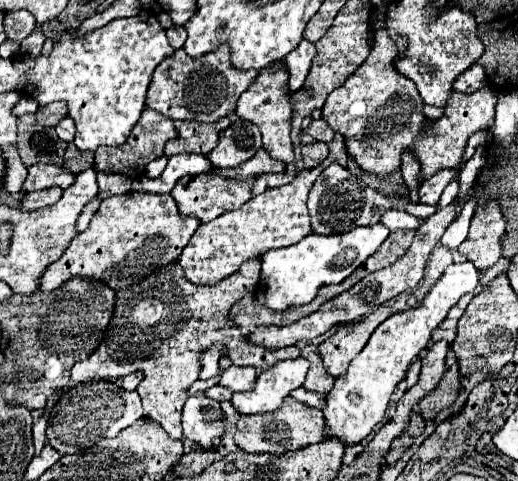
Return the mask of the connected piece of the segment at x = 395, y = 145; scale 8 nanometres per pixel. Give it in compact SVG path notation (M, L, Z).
M384 28L374 32L374 46L368 58L358 66L358 70L336 88L324 108L322 118L330 124L334 132L344 136L348 156L368 174L374 176L390 176L402 166L402 152L408 150L416 154L420 164L418 182L432 178L436 172L444 168L458 168L462 162L466 142L472 134L484 132L494 124L494 104L496 94L484 86L478 92L462 94L452 92L448 106L444 106L444 114L438 120L430 120L424 116L424 102L412 80L404 78L392 68L394 56L404 48L404 40L388 40Z

